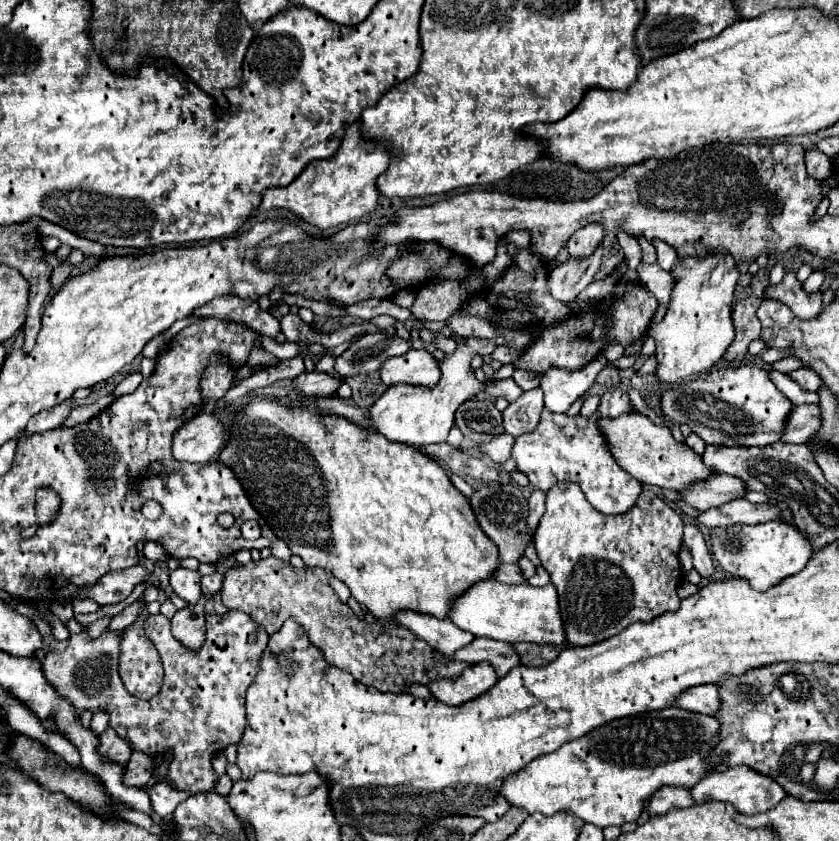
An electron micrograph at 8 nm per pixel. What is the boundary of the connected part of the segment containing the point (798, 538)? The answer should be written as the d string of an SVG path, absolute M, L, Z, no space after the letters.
M771 520L765 524L757 524L757 526L727 526L727 528L713 528L711 530L711 552L715 552L715 562L725 568L731 576L735 578L745 578L751 582L753 588L757 590L767 590L771 586L775 586L775 582L783 580L785 576L793 576L797 574L811 558L811 546L807 544L807 540L803 540L801 532L795 526L789 526L781 520Z

